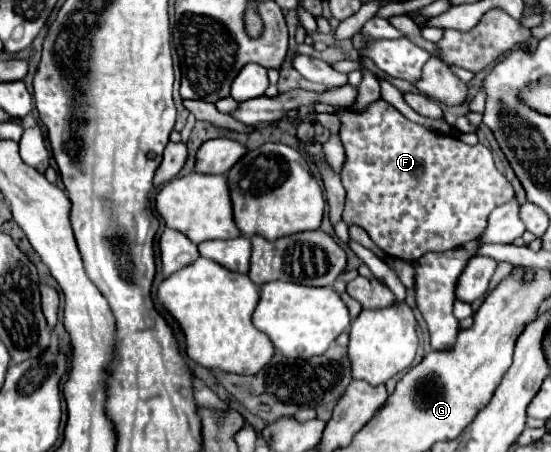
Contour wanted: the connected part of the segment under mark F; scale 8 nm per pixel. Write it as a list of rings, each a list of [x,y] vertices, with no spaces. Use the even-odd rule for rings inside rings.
[[[376,100],[372,102],[368,108],[364,110],[338,110],[338,116],[340,116],[340,140],[342,140],[342,146],[344,146],[344,152],[346,152],[346,160],[344,160],[344,166],[342,166],[342,184],[348,192],[346,196],[346,206],[344,206],[344,222],[346,224],[358,224],[362,226],[368,236],[372,238],[372,242],[382,250],[386,252],[388,256],[392,258],[398,258],[398,260],[404,260],[404,262],[416,262],[418,258],[422,258],[426,252],[444,252],[444,250],[452,250],[456,246],[462,246],[464,242],[468,240],[474,240],[474,238],[480,238],[480,234],[484,232],[484,226],[488,222],[488,214],[498,206],[498,204],[504,204],[508,202],[510,198],[514,198],[514,190],[510,186],[510,182],[504,178],[504,174],[498,172],[496,164],[494,164],[494,158],[490,154],[490,150],[484,146],[484,144],[476,144],[476,146],[468,146],[464,144],[462,140],[450,136],[450,134],[440,134],[440,132],[432,132],[416,122],[410,122],[408,118],[404,118],[392,104],[384,102],[384,100]]]

